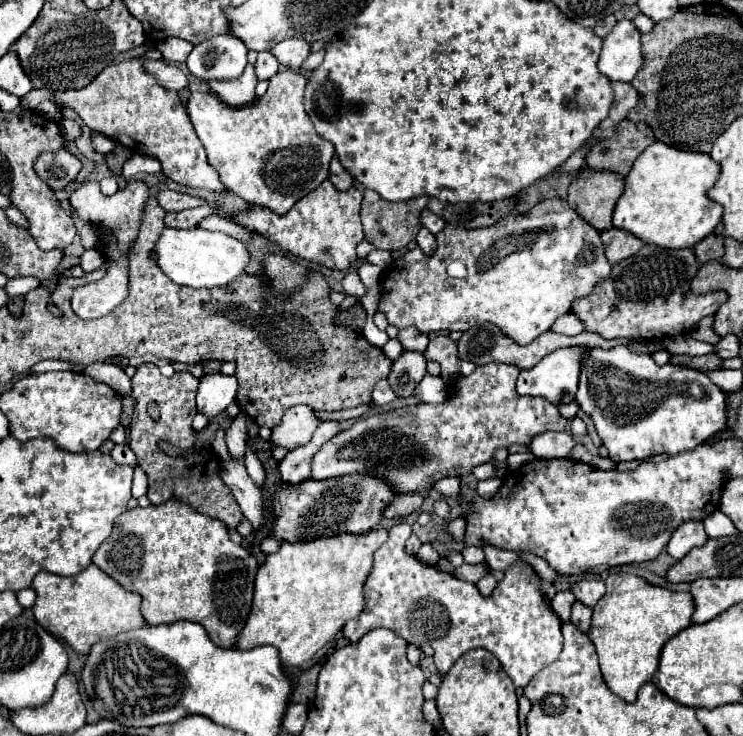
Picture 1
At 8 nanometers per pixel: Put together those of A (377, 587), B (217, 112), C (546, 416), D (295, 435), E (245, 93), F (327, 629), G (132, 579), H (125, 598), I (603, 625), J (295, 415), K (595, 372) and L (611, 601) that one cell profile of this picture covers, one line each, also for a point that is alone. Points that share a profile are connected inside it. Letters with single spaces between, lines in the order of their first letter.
A
B
C
D J
E
F
G
H
I L
K

